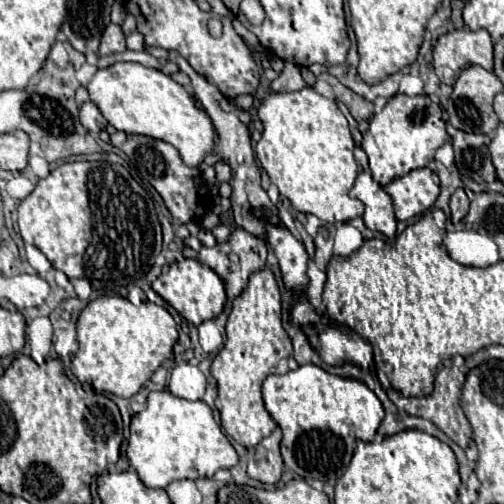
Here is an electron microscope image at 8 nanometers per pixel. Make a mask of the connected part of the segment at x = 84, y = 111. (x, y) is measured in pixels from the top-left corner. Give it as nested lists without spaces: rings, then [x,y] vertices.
[[[84,102],[84,106],[80,108],[80,122],[84,128],[88,128],[90,132],[102,132],[108,126],[108,120],[100,114],[98,106],[92,102]]]

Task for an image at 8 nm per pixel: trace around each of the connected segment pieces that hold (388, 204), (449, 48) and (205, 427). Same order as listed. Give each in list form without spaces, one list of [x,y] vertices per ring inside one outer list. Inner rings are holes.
[[[368,172],[358,174],[358,178],[350,190],[350,196],[358,198],[366,206],[366,210],[362,214],[366,228],[382,232],[388,238],[396,236],[396,218],[394,218],[392,200],[388,198],[388,194],[384,194],[382,186],[378,182],[374,182]]]
[[[454,30],[438,38],[434,46],[434,70],[440,82],[454,84],[464,68],[478,64],[492,70],[494,48],[486,30]]]
[[[168,390],[150,392],[148,406],[132,416],[126,454],[130,466],[148,488],[166,488],[180,478],[212,478],[216,470],[238,464],[238,454],[222,434],[210,406],[202,400],[182,400]]]

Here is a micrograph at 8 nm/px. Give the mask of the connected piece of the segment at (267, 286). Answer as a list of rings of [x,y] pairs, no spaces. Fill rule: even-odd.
[[[258,270],[248,278],[244,292],[234,298],[226,322],[226,342],[212,360],[222,426],[238,444],[252,448],[276,428],[276,422],[264,408],[262,382],[268,374],[286,374],[290,356],[292,340],[282,326],[282,296],[278,282],[270,270]]]

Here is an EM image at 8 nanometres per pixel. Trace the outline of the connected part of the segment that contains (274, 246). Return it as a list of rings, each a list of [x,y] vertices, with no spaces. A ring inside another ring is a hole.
[[[268,226],[266,242],[268,248],[278,256],[284,284],[288,288],[300,288],[302,292],[306,292],[308,254],[304,250],[304,244],[298,242],[286,226]]]

